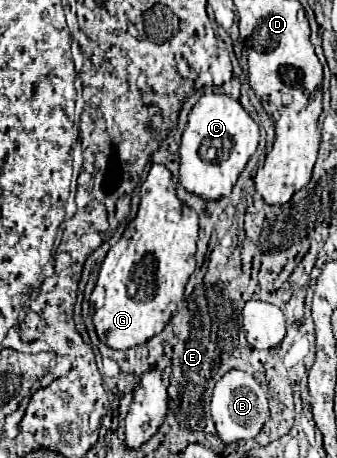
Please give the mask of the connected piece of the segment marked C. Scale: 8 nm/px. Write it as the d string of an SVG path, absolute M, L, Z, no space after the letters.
M205 94L189 114L189 124L181 140L181 176L179 184L203 200L229 196L239 174L255 154L259 144L259 126L245 112L239 100L223 94Z

